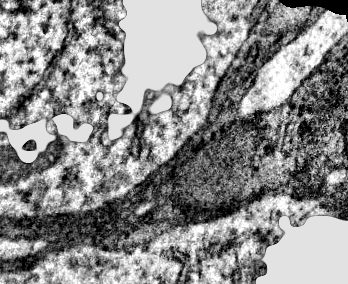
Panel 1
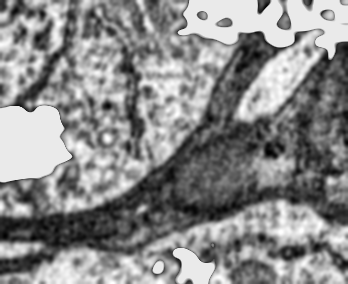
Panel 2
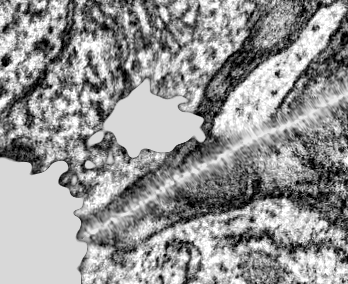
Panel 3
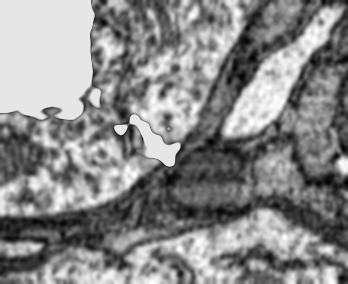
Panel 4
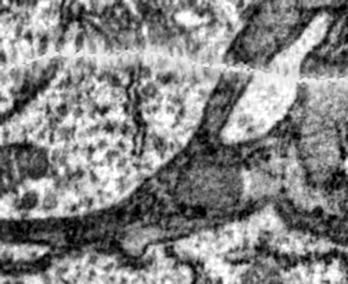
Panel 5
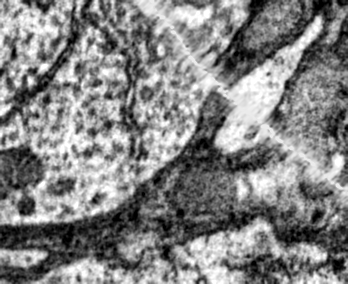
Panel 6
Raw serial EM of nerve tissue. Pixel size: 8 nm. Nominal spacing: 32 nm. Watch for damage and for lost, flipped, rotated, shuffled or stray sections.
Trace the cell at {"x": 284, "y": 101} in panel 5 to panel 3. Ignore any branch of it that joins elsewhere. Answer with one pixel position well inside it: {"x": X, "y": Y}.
{"x": 250, "y": 101}

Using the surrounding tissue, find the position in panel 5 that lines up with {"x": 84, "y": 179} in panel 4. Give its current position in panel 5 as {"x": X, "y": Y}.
{"x": 89, "y": 182}

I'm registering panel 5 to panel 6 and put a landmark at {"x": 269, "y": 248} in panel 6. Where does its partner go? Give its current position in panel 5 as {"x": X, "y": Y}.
{"x": 272, "y": 243}

